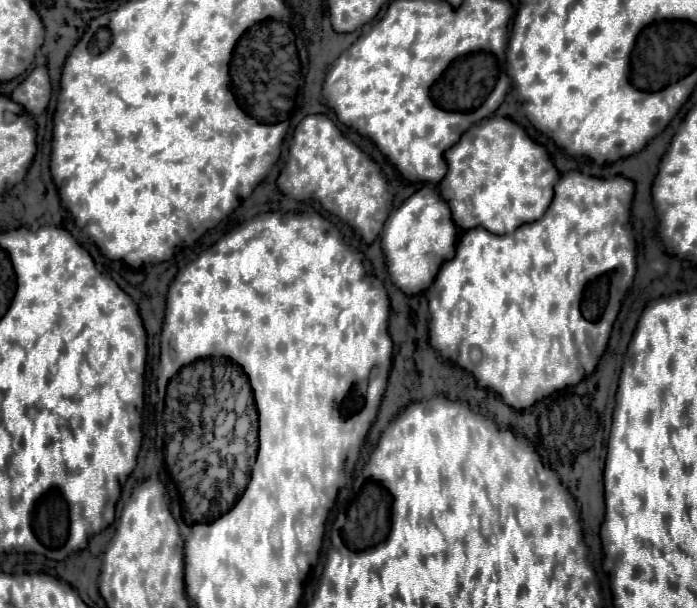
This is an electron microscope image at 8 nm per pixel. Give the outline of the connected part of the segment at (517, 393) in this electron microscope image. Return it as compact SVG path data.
M569 171L555 185L555 197L539 221L525 223L507 235L495 235L483 227L475 227L475 229L465 231L463 237L459 239L455 257L449 263L445 263L445 267L441 267L435 283L429 287L429 299L431 299L429 301L429 313L431 313L429 345L435 351L439 351L441 355L445 355L447 359L457 361L461 367L469 369L475 375L479 387L489 387L489 389L497 391L501 395L501 399L515 409L527 409L533 403L537 403L539 399L549 397L555 391L577 385L583 379L583 375L593 373L599 357L603 355L607 341L609 341L609 335L611 335L611 329L613 329L613 323L615 323L615 317L621 309L621 301L625 297L625 291L629 291L629 287L635 279L635 271L637 271L635 237L629 231L633 195L635 195L635 183L623 175L599 179L599 177L583 175L579 171Z

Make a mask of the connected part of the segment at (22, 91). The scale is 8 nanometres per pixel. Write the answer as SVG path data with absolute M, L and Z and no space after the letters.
M35 67L27 79L13 89L11 99L21 103L31 115L41 115L51 99L51 77L47 67Z

